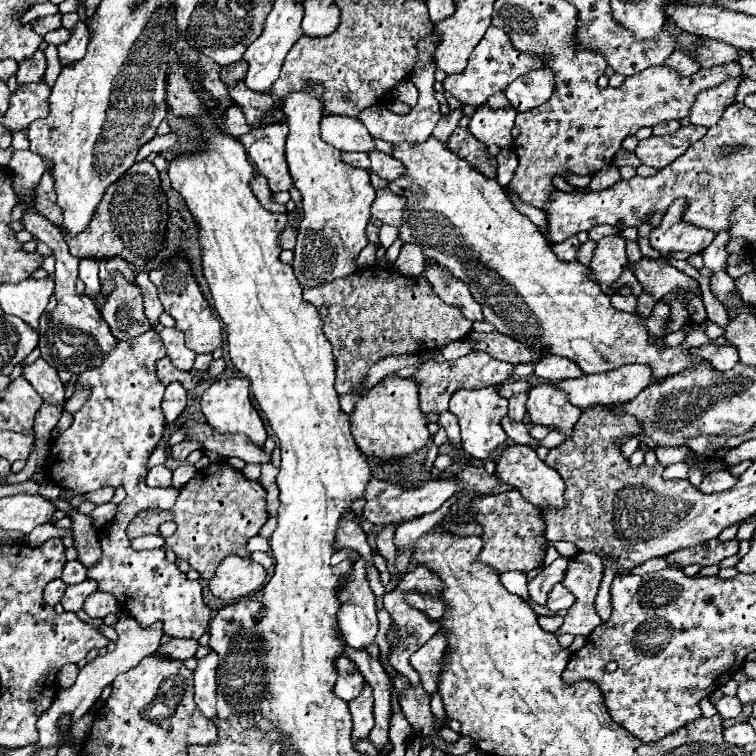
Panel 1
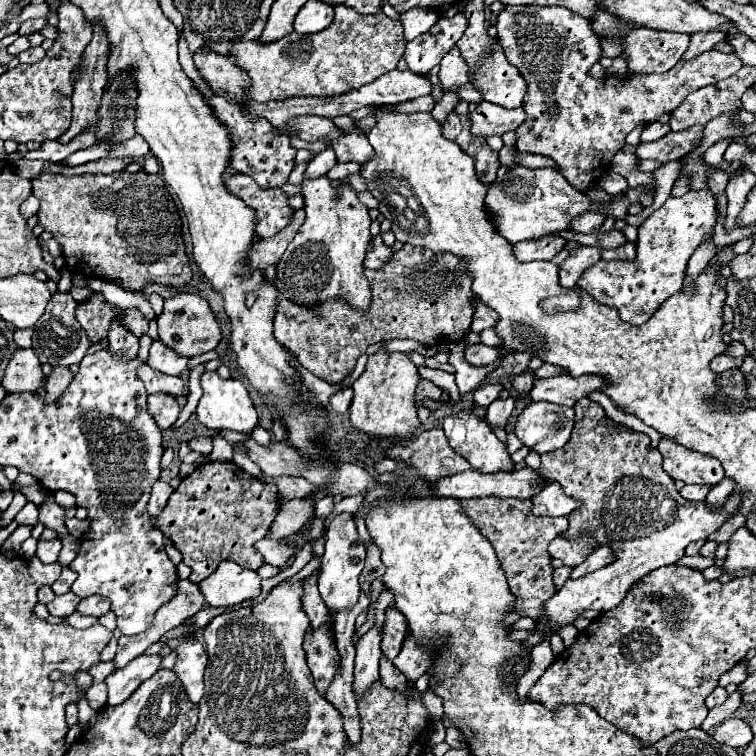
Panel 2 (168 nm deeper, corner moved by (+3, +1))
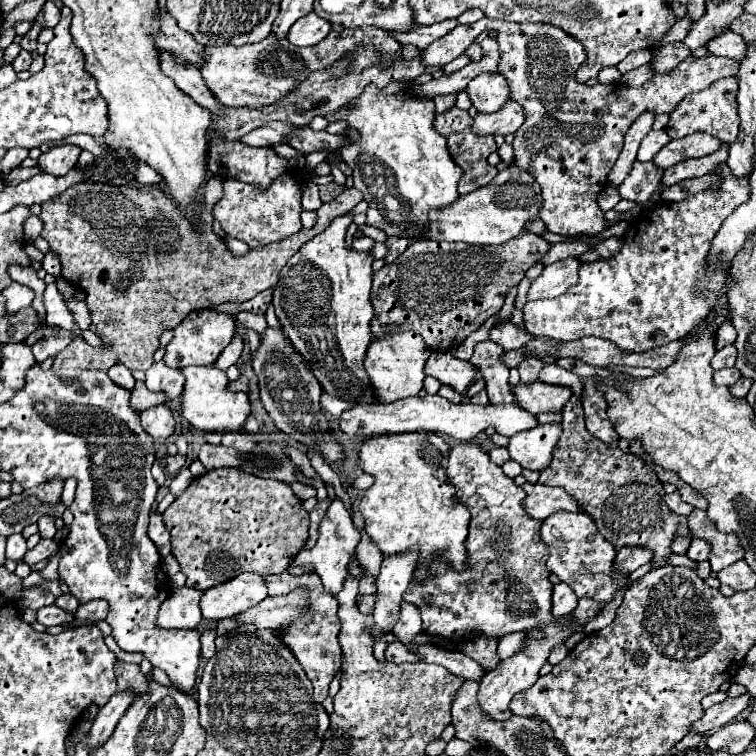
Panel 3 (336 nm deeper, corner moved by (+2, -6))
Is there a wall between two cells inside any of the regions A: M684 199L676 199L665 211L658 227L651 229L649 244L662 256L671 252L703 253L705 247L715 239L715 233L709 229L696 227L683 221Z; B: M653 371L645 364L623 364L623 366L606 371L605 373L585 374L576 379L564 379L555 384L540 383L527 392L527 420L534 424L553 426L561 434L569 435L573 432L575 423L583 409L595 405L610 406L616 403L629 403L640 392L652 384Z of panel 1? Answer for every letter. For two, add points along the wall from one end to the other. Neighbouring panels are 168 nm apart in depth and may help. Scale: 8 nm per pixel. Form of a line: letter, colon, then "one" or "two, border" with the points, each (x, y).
A: one
B: two, border (556, 383), (567, 395), (568, 401), (581, 410)

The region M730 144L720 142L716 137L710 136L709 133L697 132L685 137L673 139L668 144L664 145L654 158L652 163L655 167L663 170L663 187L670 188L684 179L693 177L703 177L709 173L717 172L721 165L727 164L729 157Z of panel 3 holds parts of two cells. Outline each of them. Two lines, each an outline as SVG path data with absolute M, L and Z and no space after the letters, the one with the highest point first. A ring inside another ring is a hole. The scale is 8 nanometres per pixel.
M697 132L685 137L673 139L664 145L654 158L652 163L658 169L668 169L681 161L691 158L701 158L717 151L720 147L720 140L710 136L709 133Z
M721 142L720 147L714 153L710 153L706 157L691 158L686 161L681 161L673 167L663 170L663 187L670 188L684 179L693 177L703 177L709 173L717 172L721 165L727 164L729 157L730 144Z

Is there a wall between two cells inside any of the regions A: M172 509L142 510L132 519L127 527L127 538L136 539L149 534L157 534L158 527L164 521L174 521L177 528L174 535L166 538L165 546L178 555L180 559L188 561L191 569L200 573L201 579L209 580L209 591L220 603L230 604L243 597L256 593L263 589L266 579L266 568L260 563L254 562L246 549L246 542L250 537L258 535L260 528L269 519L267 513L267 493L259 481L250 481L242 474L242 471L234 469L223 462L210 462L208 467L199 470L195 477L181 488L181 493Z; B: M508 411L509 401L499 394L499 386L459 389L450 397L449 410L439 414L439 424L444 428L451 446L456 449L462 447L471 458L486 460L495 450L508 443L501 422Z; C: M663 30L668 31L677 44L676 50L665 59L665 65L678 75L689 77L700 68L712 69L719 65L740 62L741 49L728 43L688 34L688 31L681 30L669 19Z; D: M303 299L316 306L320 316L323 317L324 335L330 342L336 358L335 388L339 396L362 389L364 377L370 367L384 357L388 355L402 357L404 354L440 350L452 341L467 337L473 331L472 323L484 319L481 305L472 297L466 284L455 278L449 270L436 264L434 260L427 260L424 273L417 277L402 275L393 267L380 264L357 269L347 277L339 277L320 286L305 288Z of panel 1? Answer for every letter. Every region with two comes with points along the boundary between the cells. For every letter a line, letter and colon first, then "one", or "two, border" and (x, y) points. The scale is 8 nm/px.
A: two, border (249, 557), (226, 556), (217, 565), (214, 574), (209, 580)
B: two, border (449, 409), (459, 424), (461, 446)
C: two, border (676, 50), (683, 50), (701, 67)
D: two, border (424, 273), (425, 278), (446, 303), (454, 305), (473, 321)

